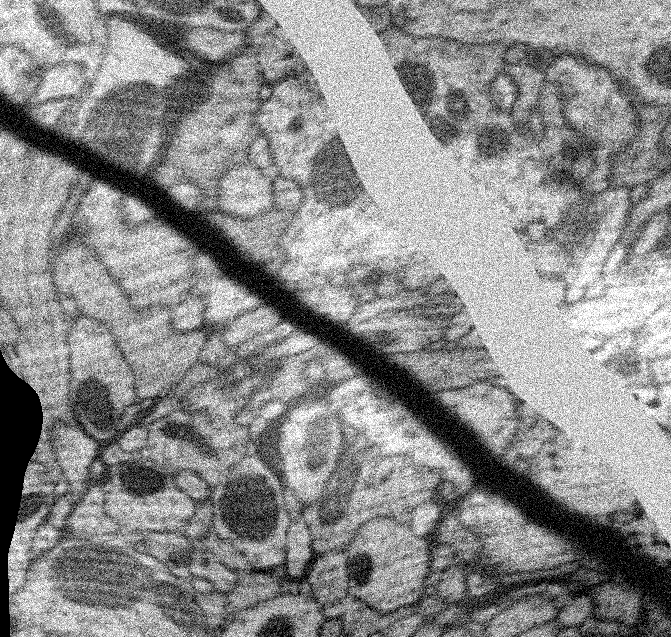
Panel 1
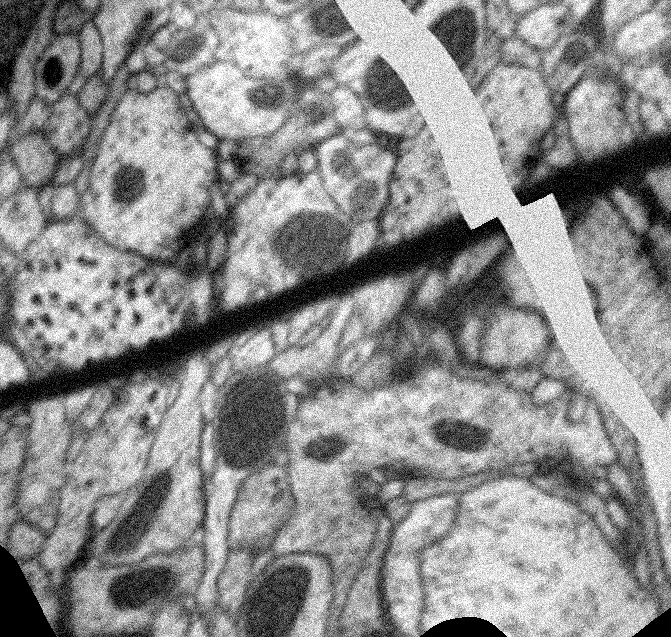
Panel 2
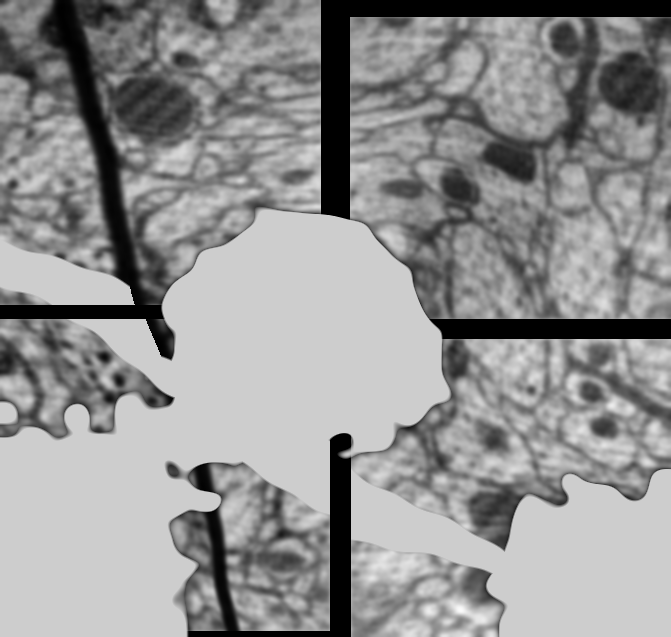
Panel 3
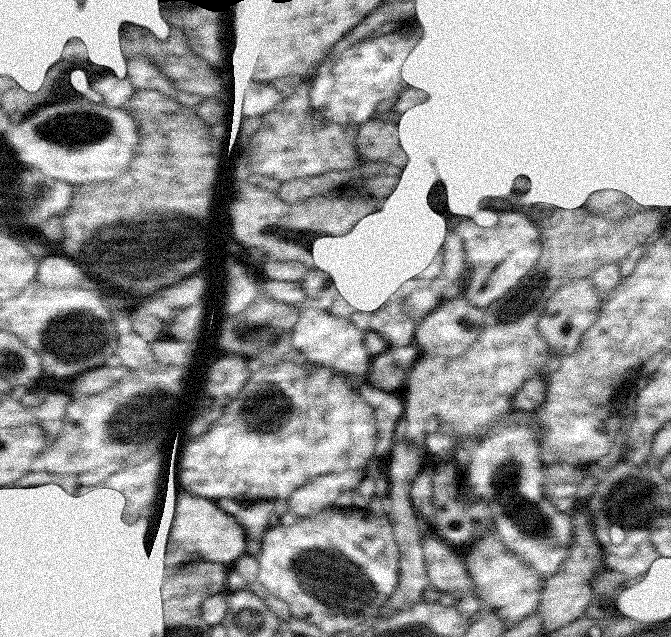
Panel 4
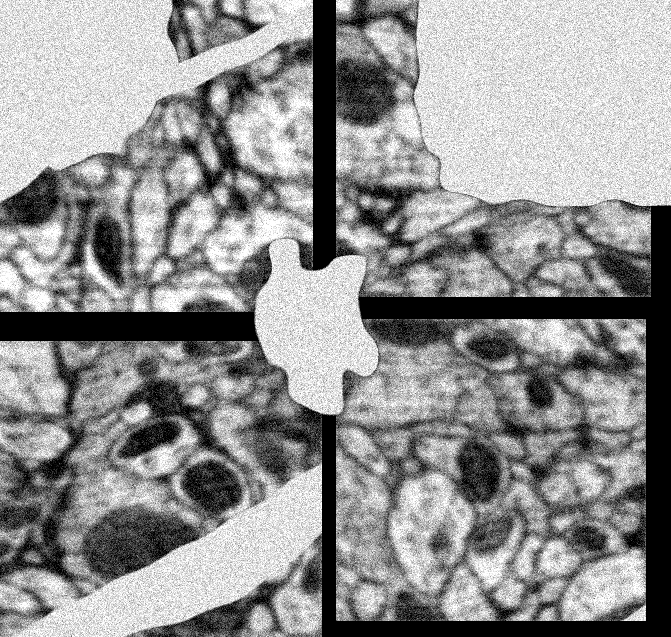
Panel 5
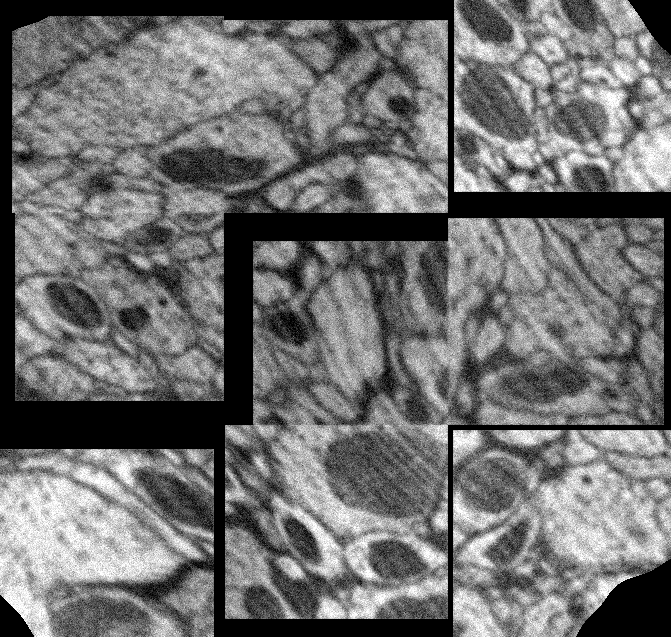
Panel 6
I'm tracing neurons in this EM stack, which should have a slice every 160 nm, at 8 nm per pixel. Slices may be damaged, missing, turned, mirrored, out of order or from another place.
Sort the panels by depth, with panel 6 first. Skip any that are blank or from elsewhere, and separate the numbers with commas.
6, 5, 4, 3, 2, 1

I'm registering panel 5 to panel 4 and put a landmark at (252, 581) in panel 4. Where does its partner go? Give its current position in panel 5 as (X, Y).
(386, 274)

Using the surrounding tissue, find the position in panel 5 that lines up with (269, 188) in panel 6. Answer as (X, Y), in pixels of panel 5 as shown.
(182, 14)

